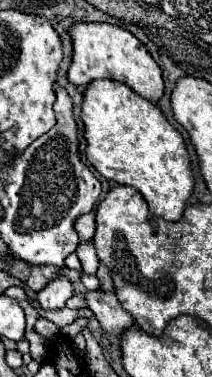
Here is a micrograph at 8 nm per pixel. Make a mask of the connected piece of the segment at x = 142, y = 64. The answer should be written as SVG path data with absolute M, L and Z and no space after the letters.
M78 24L70 28L70 36L74 42L74 58L72 66L68 70L68 80L74 86L88 88L94 80L106 78L106 80L118 80L122 84L128 84L136 94L150 102L158 102L164 96L164 80L162 70L154 62L154 58L148 54L146 46L128 30L114 26L114 24Z

